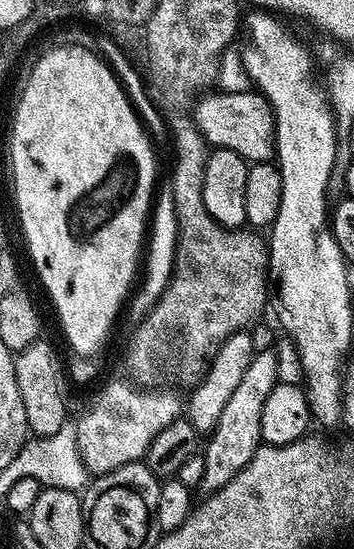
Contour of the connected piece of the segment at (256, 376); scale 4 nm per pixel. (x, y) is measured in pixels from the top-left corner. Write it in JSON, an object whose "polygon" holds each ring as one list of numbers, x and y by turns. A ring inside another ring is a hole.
{"polygon":[[274,350,262,352,255,351,252,362,248,366,248,371,244,374,244,382,236,386,232,398,224,406,224,414,220,414,220,422,214,427,214,431,209,433,204,449,204,478,202,479,201,491,209,494,219,492,248,462,252,462,252,454,261,448,264,441,260,430,260,417,264,411,264,401,268,399,268,394,278,385,277,354]]}

